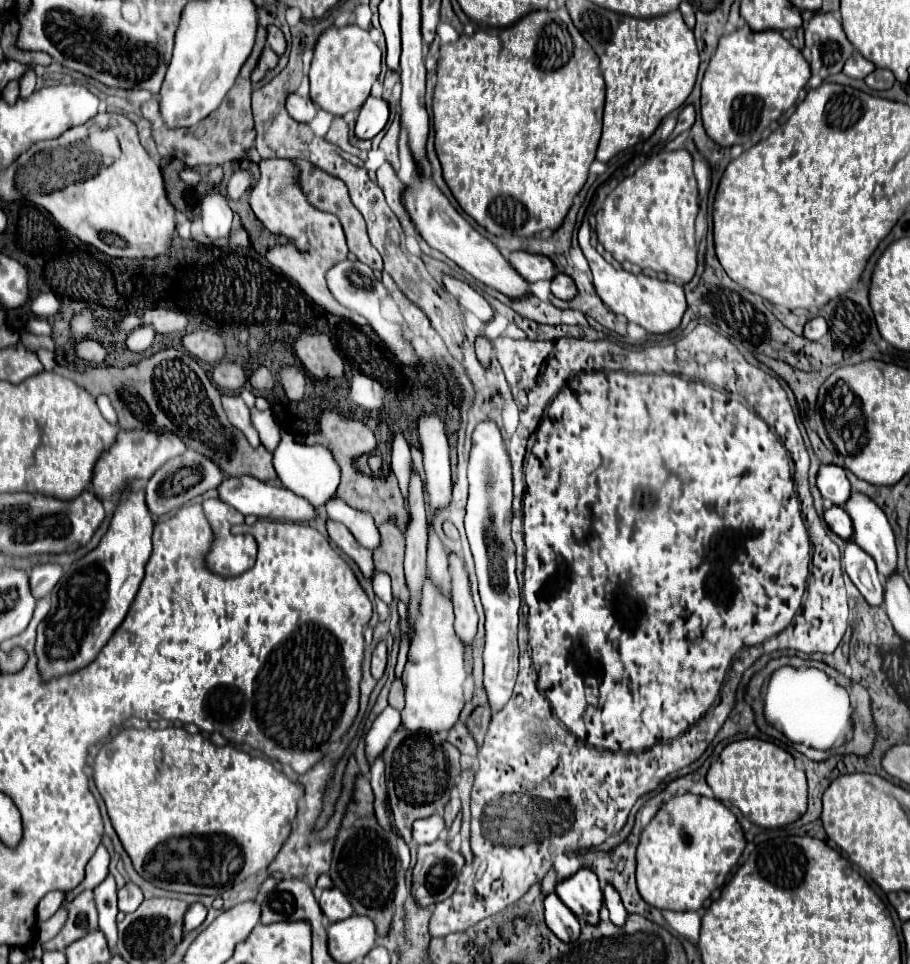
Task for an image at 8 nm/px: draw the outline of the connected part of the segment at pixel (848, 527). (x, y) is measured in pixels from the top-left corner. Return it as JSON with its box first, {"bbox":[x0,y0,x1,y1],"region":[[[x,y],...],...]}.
{"bbox":[824,506,854,540],"region":[[[834,506],[824,512],[824,520],[830,526],[834,534],[838,534],[842,540],[852,540],[854,526],[850,524],[850,516],[846,516],[846,510],[840,506]]]}

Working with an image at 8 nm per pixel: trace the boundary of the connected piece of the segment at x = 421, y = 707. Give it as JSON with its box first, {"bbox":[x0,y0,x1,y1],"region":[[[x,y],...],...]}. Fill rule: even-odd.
{"bbox":[402,580,466,730],"region":[[[426,580],[422,588],[422,614],[416,622],[416,636],[410,644],[408,662],[402,674],[404,690],[406,690],[406,708],[402,710],[402,724],[408,730],[450,730],[462,708],[464,708],[464,692],[462,684],[466,680],[464,670],[464,648],[454,632],[454,612],[450,600],[442,596],[430,580]]]}

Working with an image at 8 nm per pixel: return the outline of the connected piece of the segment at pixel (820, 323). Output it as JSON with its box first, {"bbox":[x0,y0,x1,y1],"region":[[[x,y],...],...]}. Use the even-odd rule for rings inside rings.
{"bbox":[804,318,828,340],"region":[[[812,318],[806,326],[804,326],[804,336],[808,338],[808,340],[820,340],[824,334],[828,332],[828,324],[826,324],[826,320],[824,318]]]}

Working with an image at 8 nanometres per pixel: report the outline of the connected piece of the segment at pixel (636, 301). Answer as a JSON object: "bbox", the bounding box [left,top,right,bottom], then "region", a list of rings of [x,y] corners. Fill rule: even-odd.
{"bbox":[580,222,686,334],"region":[[[582,222],[580,226],[580,248],[590,264],[592,276],[594,276],[594,288],[598,292],[598,296],[602,298],[602,302],[614,312],[624,316],[628,322],[640,324],[642,328],[646,328],[652,334],[666,334],[674,328],[678,328],[682,314],[686,310],[686,298],[684,298],[684,290],[680,284],[676,282],[662,282],[658,278],[650,278],[644,274],[630,274],[626,270],[616,270],[610,262],[606,262],[596,248],[590,246],[590,226],[588,222]]]}

